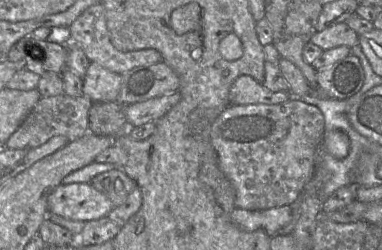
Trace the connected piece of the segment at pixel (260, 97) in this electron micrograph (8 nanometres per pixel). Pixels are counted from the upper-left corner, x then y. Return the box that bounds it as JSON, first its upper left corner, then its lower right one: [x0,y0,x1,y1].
[229,75,289,105]

